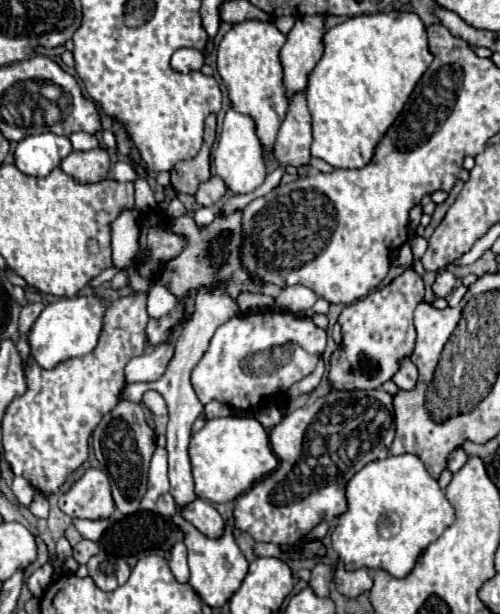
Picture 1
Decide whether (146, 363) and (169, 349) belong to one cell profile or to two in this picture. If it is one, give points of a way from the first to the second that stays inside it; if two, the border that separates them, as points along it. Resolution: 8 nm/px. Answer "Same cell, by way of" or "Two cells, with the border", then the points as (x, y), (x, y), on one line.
Same cell, by way of (157, 355)

